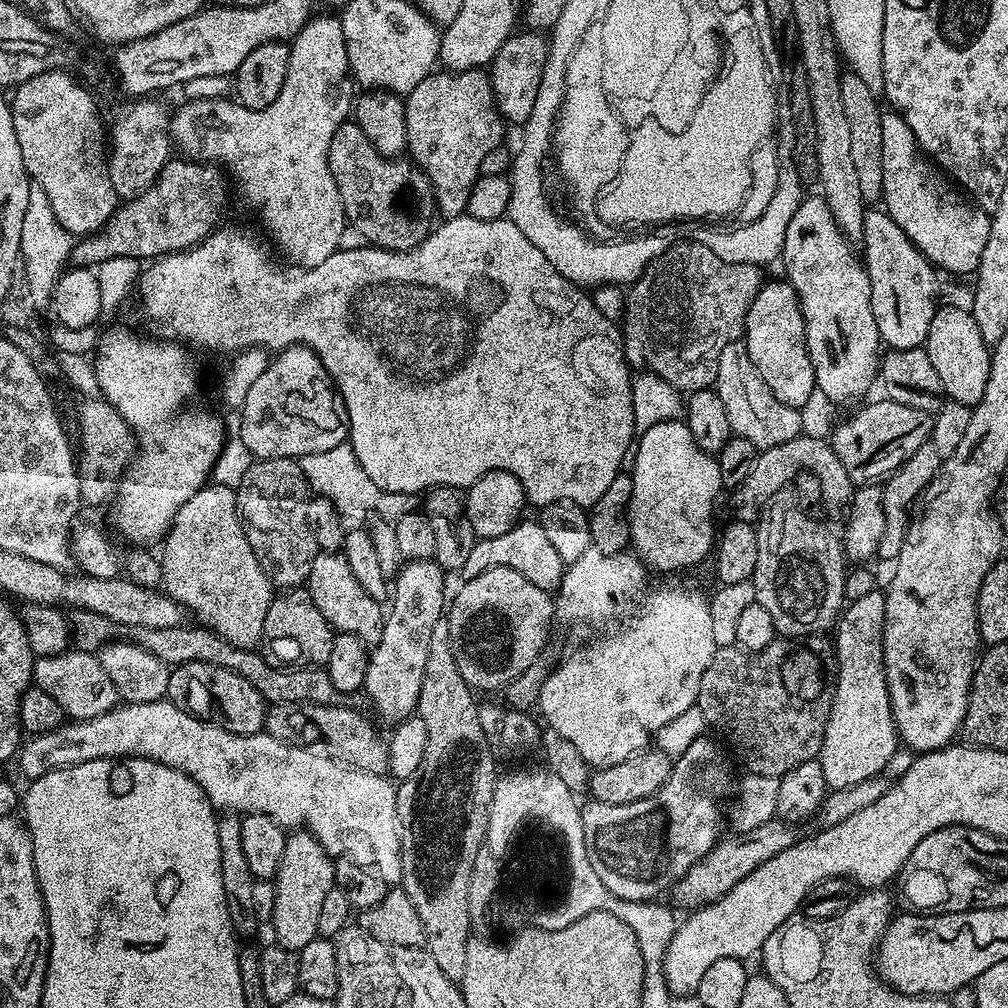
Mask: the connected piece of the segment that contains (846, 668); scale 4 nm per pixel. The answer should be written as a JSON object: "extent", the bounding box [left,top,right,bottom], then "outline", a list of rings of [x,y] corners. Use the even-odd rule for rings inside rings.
{"extent":[818,590,898,789],"outline":[[[877,590],[851,601],[841,611],[834,628],[834,633],[836,632],[836,638],[834,637],[836,689],[818,757],[829,789],[852,787],[855,783],[881,775],[898,747],[898,737],[884,673],[884,623],[886,622],[884,598],[885,593]]]}

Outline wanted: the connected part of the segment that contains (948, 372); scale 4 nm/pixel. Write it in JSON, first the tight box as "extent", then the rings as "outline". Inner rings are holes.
{"extent":[926,304,992,409],"outline":[[[956,304],[937,307],[934,318],[930,318],[926,347],[947,399],[962,402],[962,406],[970,409],[982,402],[986,382],[990,378],[992,354],[990,345],[982,338],[982,330],[978,330],[978,322],[974,322],[967,307],[959,308]]]}

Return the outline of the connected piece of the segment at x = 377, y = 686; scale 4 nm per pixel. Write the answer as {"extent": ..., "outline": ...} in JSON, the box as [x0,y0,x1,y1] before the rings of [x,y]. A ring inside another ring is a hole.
{"extent":[362,559,446,725],"outline":[[[435,559],[409,560],[394,577],[382,642],[371,649],[362,689],[363,695],[368,695],[376,711],[375,719],[381,725],[398,725],[416,712],[418,694],[422,690],[422,674],[426,674],[426,654],[430,654],[430,634],[434,634],[434,626],[446,612],[444,579],[446,573]]]}

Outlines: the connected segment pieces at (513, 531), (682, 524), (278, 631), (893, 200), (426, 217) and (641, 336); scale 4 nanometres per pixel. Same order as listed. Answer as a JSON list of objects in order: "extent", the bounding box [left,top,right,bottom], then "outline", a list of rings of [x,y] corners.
[{"extent":[459,518,565,594],"outline":[[[529,518],[521,519],[520,523],[515,524],[506,534],[498,534],[498,538],[477,539],[476,544],[470,550],[470,555],[466,557],[466,562],[460,567],[459,575],[464,580],[478,578],[491,568],[506,566],[510,570],[518,570],[522,578],[534,582],[538,590],[552,594],[557,591],[564,577],[565,565],[562,558],[558,558],[558,553],[554,550],[554,545],[550,543],[546,530],[535,520]]]},{"extent":[628,418,724,572],"outline":[[[680,418],[667,420],[639,433],[630,460],[630,475],[634,494],[630,494],[628,525],[635,555],[649,569],[660,572],[692,568],[707,556],[709,559],[714,548],[712,511],[724,483],[716,456],[694,442],[687,423]]]},{"extent":[259,587,334,668],"outline":[[[307,587],[289,588],[281,591],[266,610],[266,622],[262,626],[259,647],[268,664],[275,668],[310,668],[327,665],[334,630],[322,618],[314,598]]]},{"extent":[880,111,992,276],"outline":[[[881,111],[880,117],[883,211],[894,218],[898,226],[902,226],[902,234],[906,234],[906,238],[910,238],[910,242],[914,242],[918,251],[937,269],[945,268],[960,276],[967,272],[968,275],[975,273],[986,246],[986,238],[992,236],[991,215],[983,212],[971,199],[961,195],[941,175],[937,165],[921,152],[920,143],[914,138],[914,130],[906,126],[906,122],[896,111]]]},{"extent":[328,122,438,252],"outline":[[[345,122],[338,126],[338,130],[334,130],[334,138],[330,138],[328,165],[342,198],[347,223],[356,228],[371,247],[385,248],[388,252],[405,252],[417,248],[428,237],[438,216],[436,191],[433,190],[428,175],[417,164],[413,164],[411,159],[378,154],[370,138],[362,134],[355,122]]]},{"extent":[622,240,766,394],"outline":[[[692,240],[673,244],[648,263],[644,273],[630,285],[624,297],[622,335],[624,357],[629,365],[636,370],[647,369],[653,372],[684,394],[713,387],[722,349],[743,337],[750,302],[754,302],[758,290],[766,283],[766,276],[760,272],[763,271],[758,264],[722,262],[722,258],[714,254],[714,250],[695,244]]]}]

